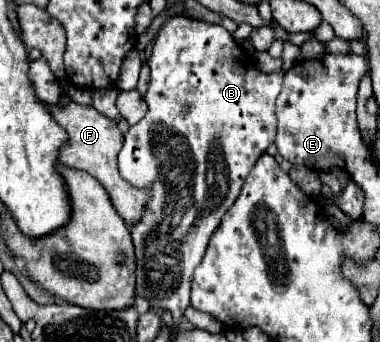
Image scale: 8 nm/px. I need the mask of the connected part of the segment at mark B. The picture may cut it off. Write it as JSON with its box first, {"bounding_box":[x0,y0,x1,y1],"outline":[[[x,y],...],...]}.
{"bounding_box":[118,16,282,322],"outline":[[[172,16],[158,32],[154,44],[152,44],[152,58],[150,58],[150,70],[152,70],[152,80],[148,86],[148,92],[144,96],[146,104],[148,104],[148,112],[146,116],[130,126],[130,130],[124,134],[124,146],[118,154],[118,164],[120,164],[120,174],[136,188],[140,190],[148,190],[148,202],[144,206],[144,214],[142,220],[130,226],[130,234],[134,240],[134,248],[136,248],[136,296],[142,296],[150,302],[152,310],[170,310],[174,316],[174,322],[180,322],[184,316],[184,310],[190,304],[190,284],[192,284],[192,274],[194,268],[200,264],[208,240],[214,234],[214,230],[220,224],[220,218],[224,216],[224,212],[228,212],[228,208],[234,204],[234,200],[238,198],[244,178],[250,174],[250,170],[254,168],[256,160],[266,152],[266,148],[274,142],[276,136],[276,114],[274,114],[274,102],[276,96],[280,94],[280,86],[282,86],[282,72],[278,74],[264,74],[256,68],[256,64],[246,56],[246,52],[234,42],[232,34],[226,32],[224,28],[216,26],[216,24],[208,24],[208,22],[200,22],[194,20],[190,16]]]}

